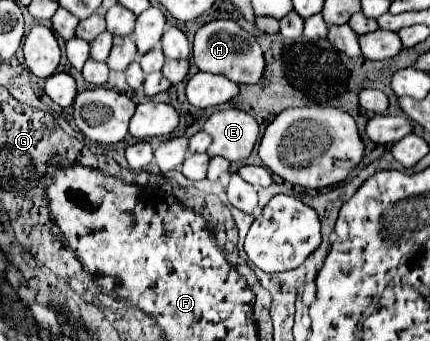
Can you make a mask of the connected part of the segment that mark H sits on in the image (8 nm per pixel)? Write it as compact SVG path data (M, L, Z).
M213 19L197 29L193 39L193 61L199 67L199 71L221 73L235 83L257 83L265 67L263 51L255 37L247 33L239 23L223 19Z

